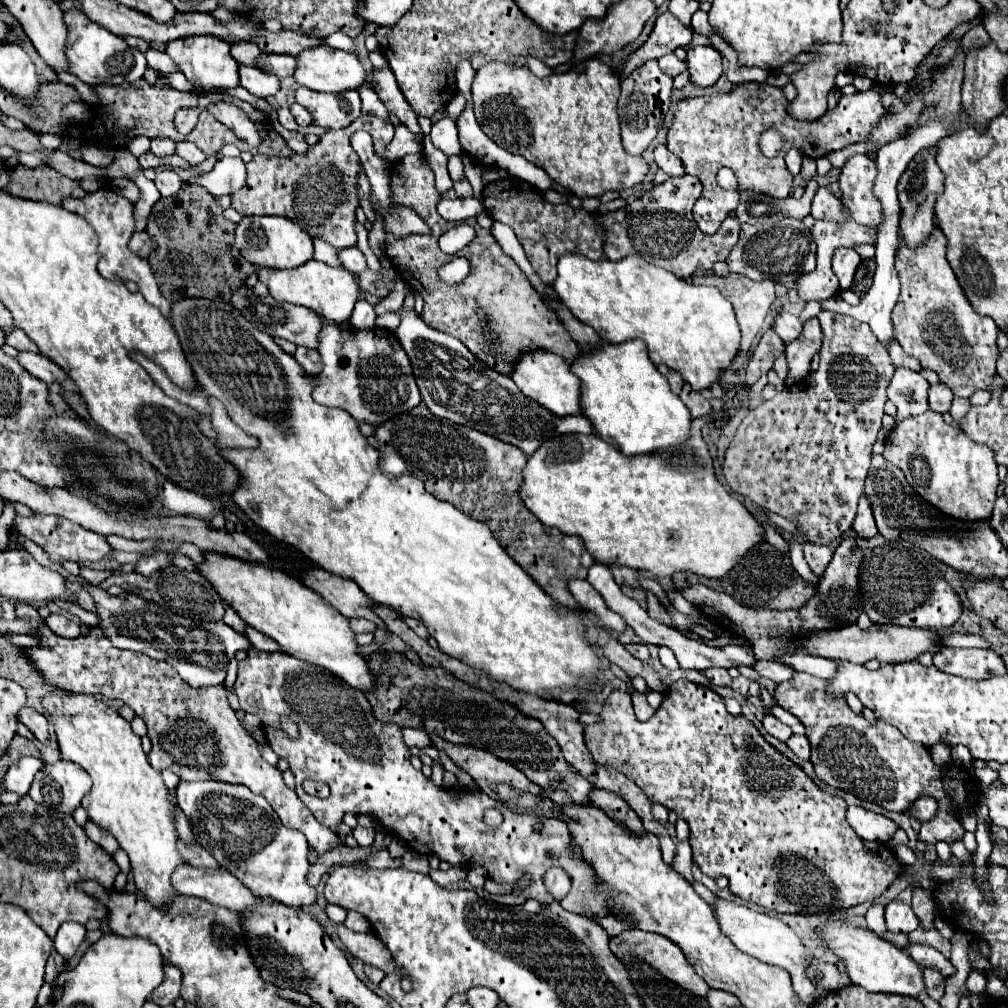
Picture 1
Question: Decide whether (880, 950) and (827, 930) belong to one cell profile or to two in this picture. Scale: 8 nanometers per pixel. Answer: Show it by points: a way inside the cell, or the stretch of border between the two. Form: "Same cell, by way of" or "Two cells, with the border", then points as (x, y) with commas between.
Same cell, by way of (854, 942)

